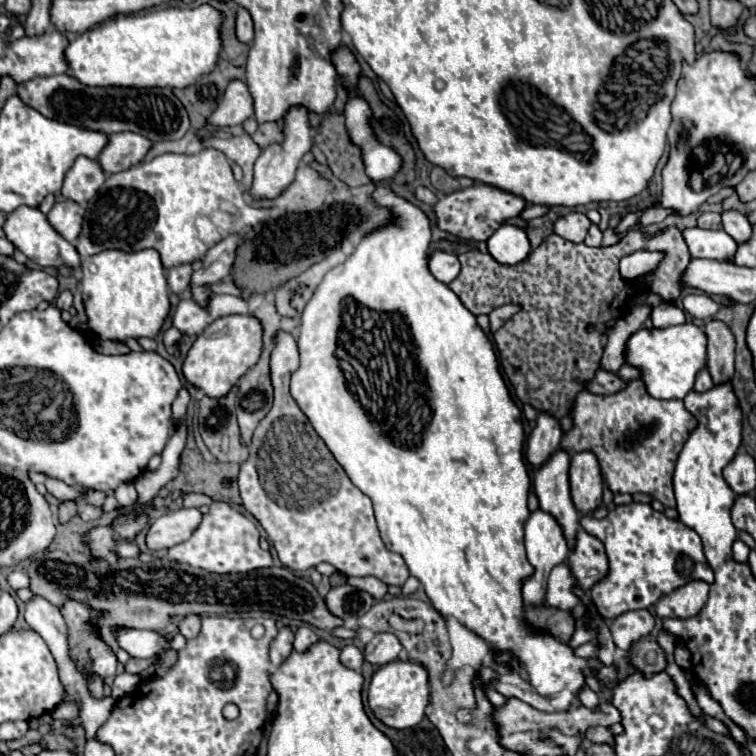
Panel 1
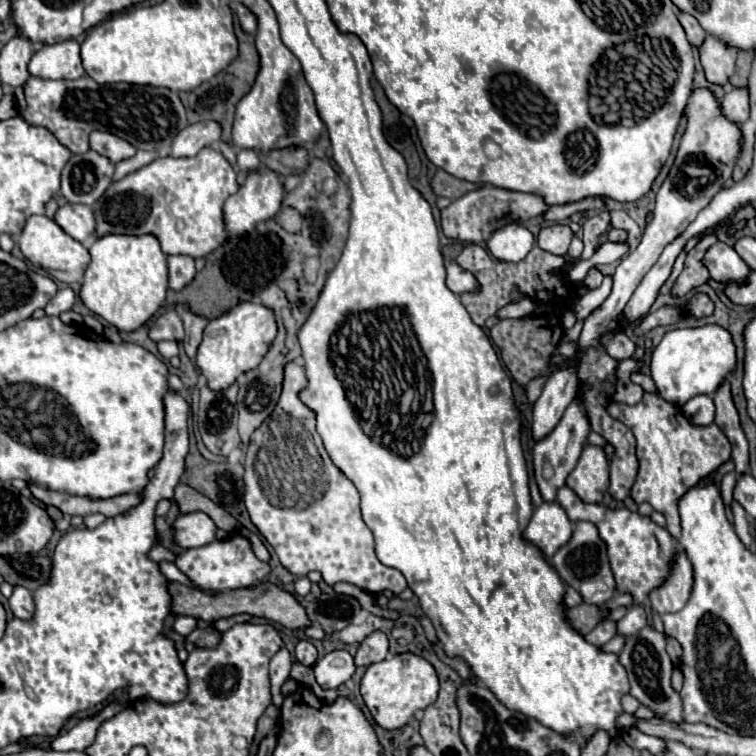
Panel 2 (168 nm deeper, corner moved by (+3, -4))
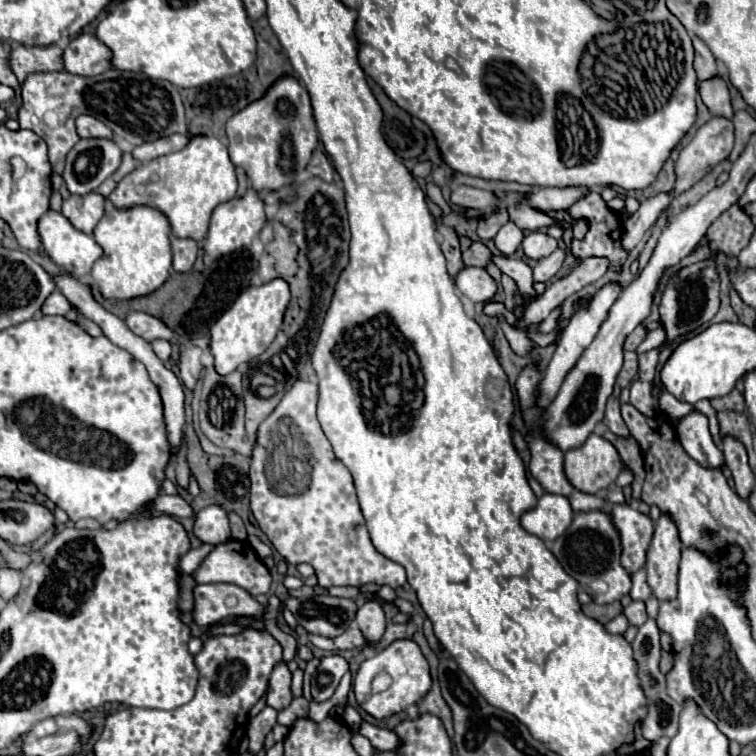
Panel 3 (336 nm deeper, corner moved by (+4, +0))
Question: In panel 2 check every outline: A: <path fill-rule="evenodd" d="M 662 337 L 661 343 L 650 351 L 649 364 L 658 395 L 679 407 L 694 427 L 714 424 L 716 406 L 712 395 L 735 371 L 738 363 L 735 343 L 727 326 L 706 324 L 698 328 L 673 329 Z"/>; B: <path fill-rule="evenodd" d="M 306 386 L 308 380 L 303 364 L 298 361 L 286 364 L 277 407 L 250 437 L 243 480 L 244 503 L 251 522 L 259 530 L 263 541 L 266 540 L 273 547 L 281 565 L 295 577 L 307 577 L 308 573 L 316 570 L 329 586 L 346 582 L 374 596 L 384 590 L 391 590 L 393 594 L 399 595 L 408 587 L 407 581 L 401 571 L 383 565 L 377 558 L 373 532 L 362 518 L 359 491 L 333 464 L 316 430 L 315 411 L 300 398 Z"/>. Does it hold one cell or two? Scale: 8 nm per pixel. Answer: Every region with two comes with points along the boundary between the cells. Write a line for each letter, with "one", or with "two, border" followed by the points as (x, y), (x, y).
A: two, border (711, 397), (705, 394), (695, 395), (680, 408)
B: one

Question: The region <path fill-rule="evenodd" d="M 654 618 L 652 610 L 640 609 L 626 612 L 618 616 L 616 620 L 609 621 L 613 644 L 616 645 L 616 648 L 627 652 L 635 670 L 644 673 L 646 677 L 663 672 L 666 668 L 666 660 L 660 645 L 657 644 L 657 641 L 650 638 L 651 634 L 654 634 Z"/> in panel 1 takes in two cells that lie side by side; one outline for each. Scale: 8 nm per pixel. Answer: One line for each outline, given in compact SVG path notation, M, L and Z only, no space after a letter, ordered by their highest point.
M649 609L633 610L618 616L616 620L609 621L613 644L616 648L629 653L633 644L654 634L654 612Z
M651 635L633 644L628 653L635 670L644 673L646 677L663 672L666 668L666 660L660 645L650 637Z

